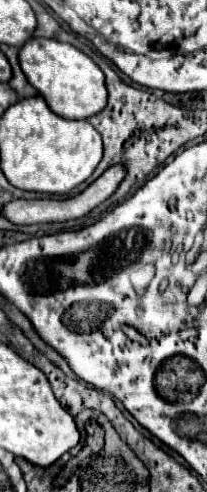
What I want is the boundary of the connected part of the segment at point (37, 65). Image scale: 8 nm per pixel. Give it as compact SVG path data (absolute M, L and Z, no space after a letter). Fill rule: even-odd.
M33 38L29 44L25 44L25 48L19 50L19 62L29 84L37 88L49 108L59 116L67 120L85 120L107 106L109 94L105 86L105 74L87 54L71 44L51 38Z

